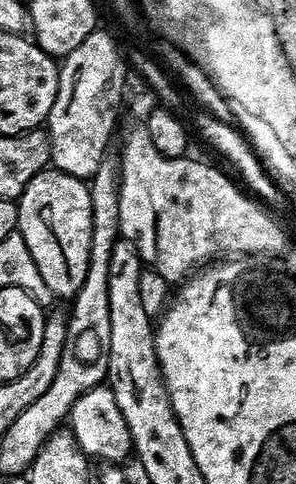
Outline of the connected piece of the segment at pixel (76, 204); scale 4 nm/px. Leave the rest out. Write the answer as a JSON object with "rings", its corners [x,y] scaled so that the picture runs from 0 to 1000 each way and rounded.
{"rings":[[[186,349],[142,351],[88,382],[54,430],[54,467],[88,498],[88,514],[101,514],[101,531],[115,531],[115,548],[128,548],[128,564],[142,564],[142,581],[169,589],[193,620],[240,620],[291,581],[304,539],[311,434],[297,378]]]}

